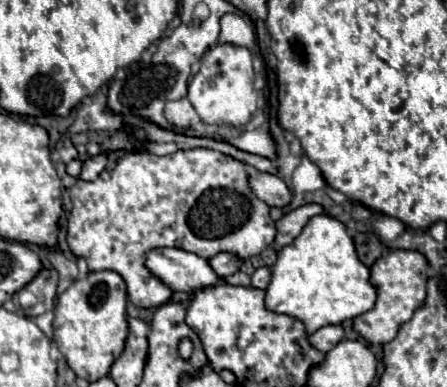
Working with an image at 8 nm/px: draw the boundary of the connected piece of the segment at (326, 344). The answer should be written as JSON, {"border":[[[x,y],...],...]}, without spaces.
{"border":[[[327,325],[327,327],[319,329],[319,331],[315,331],[313,335],[309,335],[311,345],[317,347],[319,351],[323,351],[323,353],[331,351],[343,339],[345,339],[345,331],[343,331],[341,325]]]}

